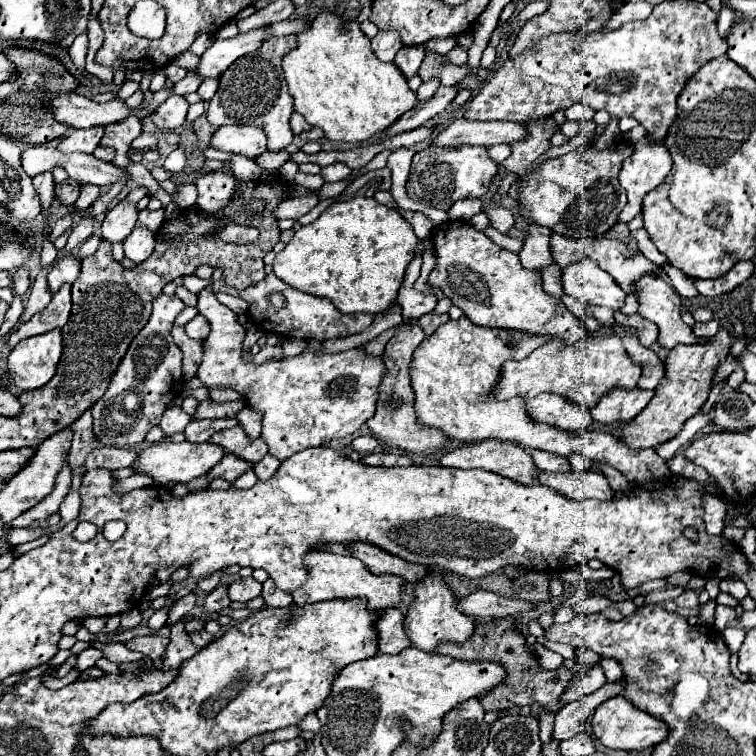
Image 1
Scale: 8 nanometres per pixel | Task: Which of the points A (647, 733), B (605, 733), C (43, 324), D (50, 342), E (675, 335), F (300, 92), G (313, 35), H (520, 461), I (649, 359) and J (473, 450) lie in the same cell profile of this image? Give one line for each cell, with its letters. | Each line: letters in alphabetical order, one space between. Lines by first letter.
A B
C
D
E
F G
H J
I

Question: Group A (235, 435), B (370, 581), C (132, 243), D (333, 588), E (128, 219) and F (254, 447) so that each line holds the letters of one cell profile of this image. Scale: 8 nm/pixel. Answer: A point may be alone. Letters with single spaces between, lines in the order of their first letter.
A F
B D
C
E

